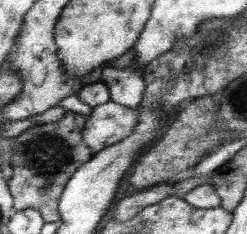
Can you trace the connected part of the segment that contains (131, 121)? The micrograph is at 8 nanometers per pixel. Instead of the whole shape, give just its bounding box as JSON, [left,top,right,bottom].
[84,101,141,153]

